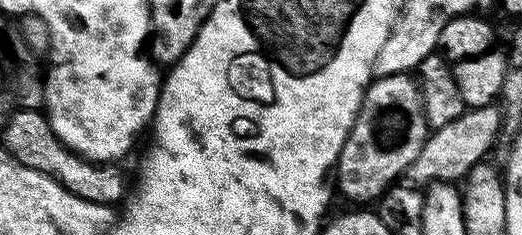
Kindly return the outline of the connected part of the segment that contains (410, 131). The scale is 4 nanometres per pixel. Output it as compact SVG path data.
M399 72L372 79L333 172L334 179L339 179L338 195L340 192L347 200L378 201L421 154L428 135L416 77Z

